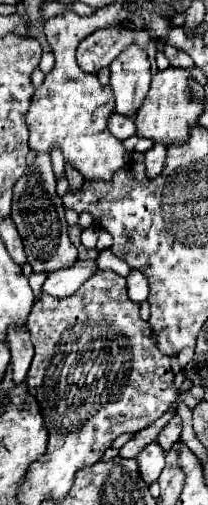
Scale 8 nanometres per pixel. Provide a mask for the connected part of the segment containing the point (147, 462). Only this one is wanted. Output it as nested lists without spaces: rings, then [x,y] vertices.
[[[149,442],[139,454],[137,454],[137,466],[139,466],[139,474],[141,478],[151,484],[159,478],[163,466],[165,466],[165,452],[161,450],[161,446],[157,442]]]

